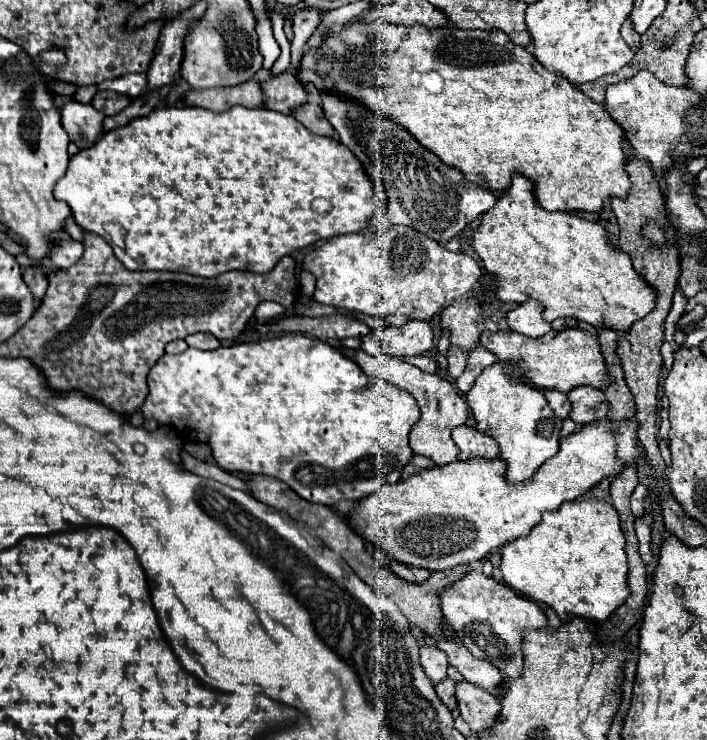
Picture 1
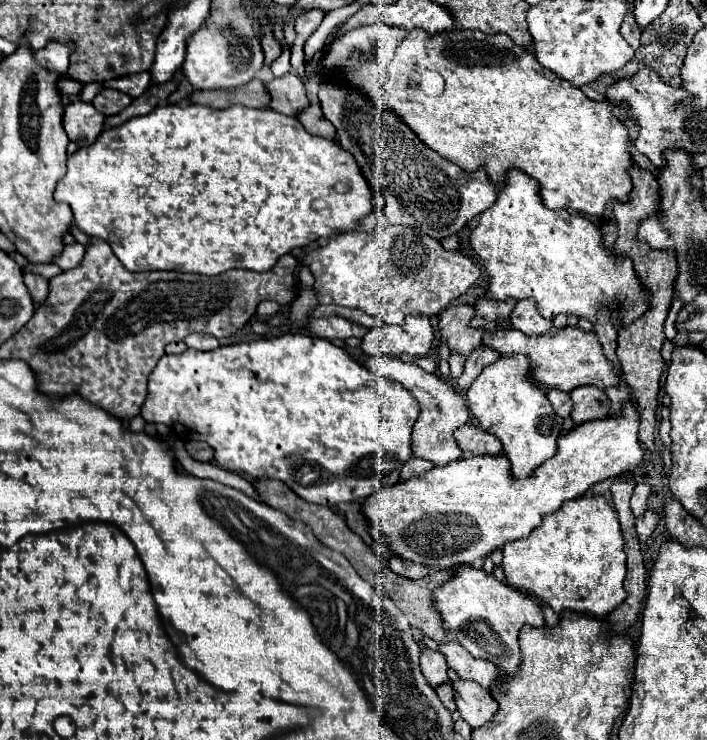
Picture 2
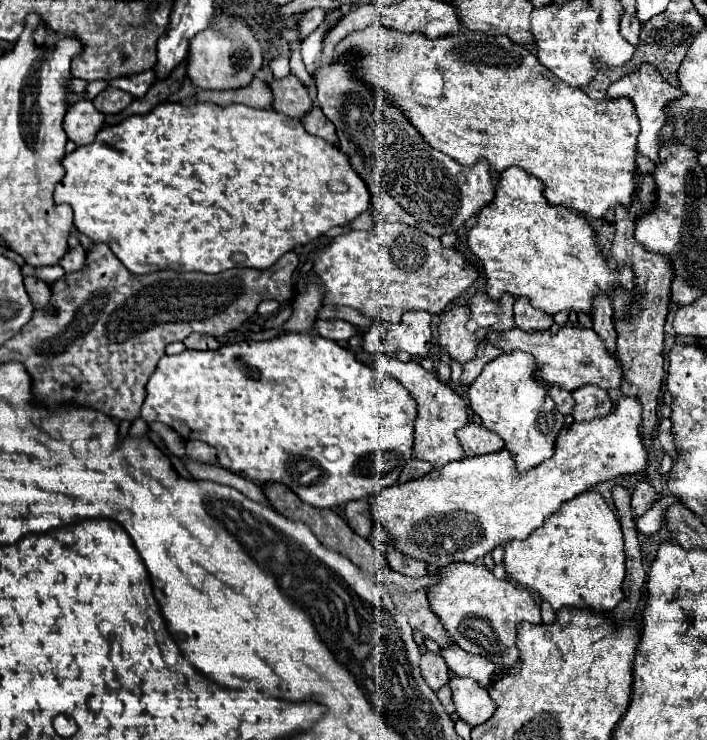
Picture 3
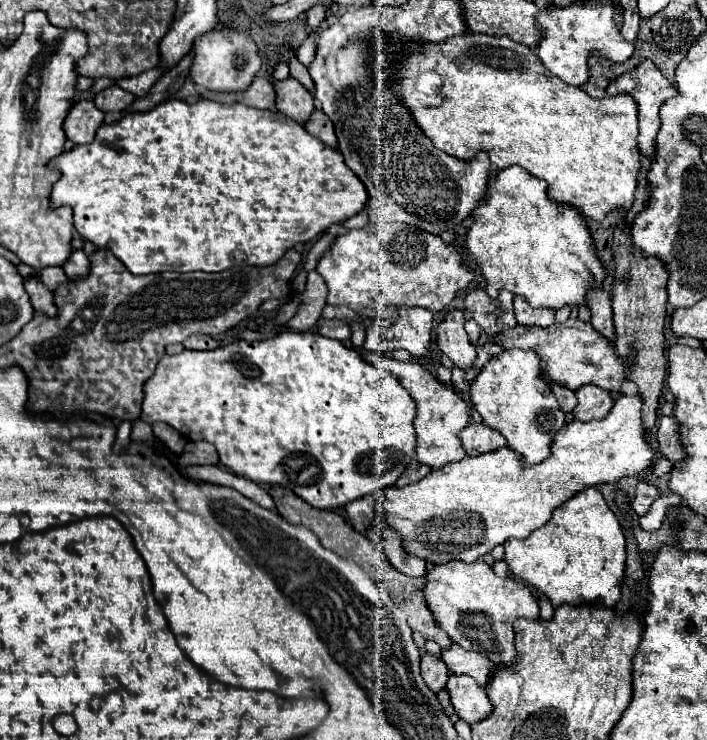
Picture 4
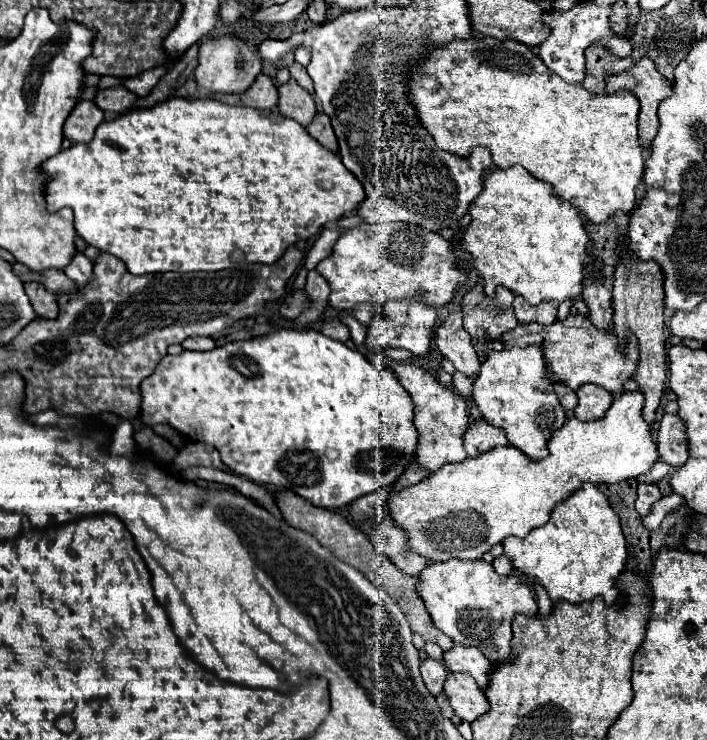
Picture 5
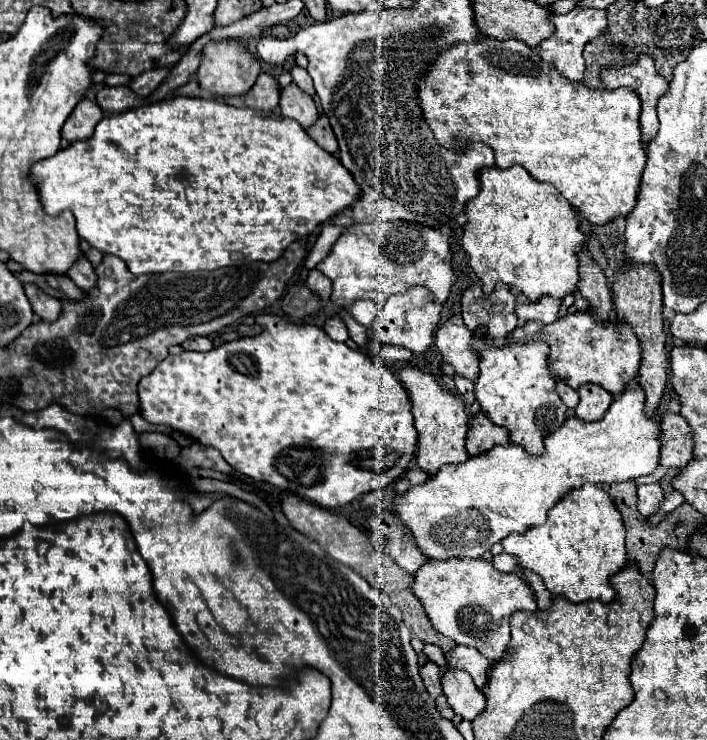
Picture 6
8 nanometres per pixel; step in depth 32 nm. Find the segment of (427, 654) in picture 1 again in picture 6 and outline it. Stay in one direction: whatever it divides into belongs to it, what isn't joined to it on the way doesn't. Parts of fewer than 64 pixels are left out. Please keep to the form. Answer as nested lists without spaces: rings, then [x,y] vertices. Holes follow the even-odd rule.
[[[428,660],[424,666],[420,666],[420,676],[424,680],[424,686],[426,690],[432,694],[432,698],[440,696],[442,694],[442,684],[440,684],[440,678],[444,674],[444,668],[440,668],[436,662]]]

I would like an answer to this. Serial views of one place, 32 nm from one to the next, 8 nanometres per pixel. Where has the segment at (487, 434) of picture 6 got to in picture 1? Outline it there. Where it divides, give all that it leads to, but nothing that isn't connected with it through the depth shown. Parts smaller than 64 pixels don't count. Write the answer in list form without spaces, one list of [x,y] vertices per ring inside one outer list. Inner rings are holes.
[[[468,426],[454,428],[452,430],[452,440],[460,450],[458,460],[472,460],[472,458],[492,460],[492,458],[498,458],[496,440],[482,436],[474,428],[468,428]]]

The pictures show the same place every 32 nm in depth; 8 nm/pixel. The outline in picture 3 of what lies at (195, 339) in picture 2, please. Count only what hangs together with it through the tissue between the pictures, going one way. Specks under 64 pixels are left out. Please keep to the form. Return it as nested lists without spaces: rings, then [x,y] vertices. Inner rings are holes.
[[[192,334],[184,340],[186,348],[192,348],[192,350],[216,350],[220,348],[218,340],[214,336],[208,336],[208,334]]]

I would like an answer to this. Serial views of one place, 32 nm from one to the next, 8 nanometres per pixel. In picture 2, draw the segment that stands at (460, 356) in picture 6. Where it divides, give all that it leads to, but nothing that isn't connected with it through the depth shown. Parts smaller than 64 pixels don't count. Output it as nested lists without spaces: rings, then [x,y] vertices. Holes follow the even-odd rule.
[[[454,304],[440,314],[440,334],[448,342],[452,352],[462,354],[464,358],[472,354],[472,348],[480,346],[484,330],[498,330],[496,322],[490,322],[482,328],[472,328],[470,320],[474,318],[472,304]]]

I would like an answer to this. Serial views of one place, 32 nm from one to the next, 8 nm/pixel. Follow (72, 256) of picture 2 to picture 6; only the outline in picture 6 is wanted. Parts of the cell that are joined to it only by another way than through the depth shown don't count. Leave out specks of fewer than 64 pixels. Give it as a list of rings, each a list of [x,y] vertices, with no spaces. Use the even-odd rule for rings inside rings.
[[[80,258],[72,264],[72,268],[66,272],[78,288],[86,290],[86,288],[92,288],[96,284],[96,274],[94,274],[94,266],[86,260],[86,258]]]

